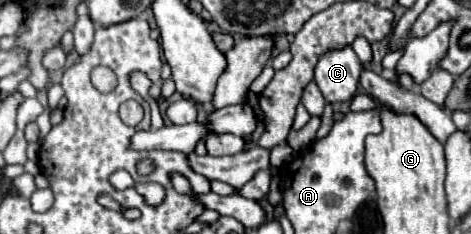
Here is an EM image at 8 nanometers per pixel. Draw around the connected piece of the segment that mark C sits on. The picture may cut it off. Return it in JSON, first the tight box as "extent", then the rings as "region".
{"extent":[313,46,361,102],"region":[[[345,46],[327,50],[319,58],[313,80],[317,82],[327,102],[347,102],[355,96],[361,70],[361,60],[351,46]]]}

